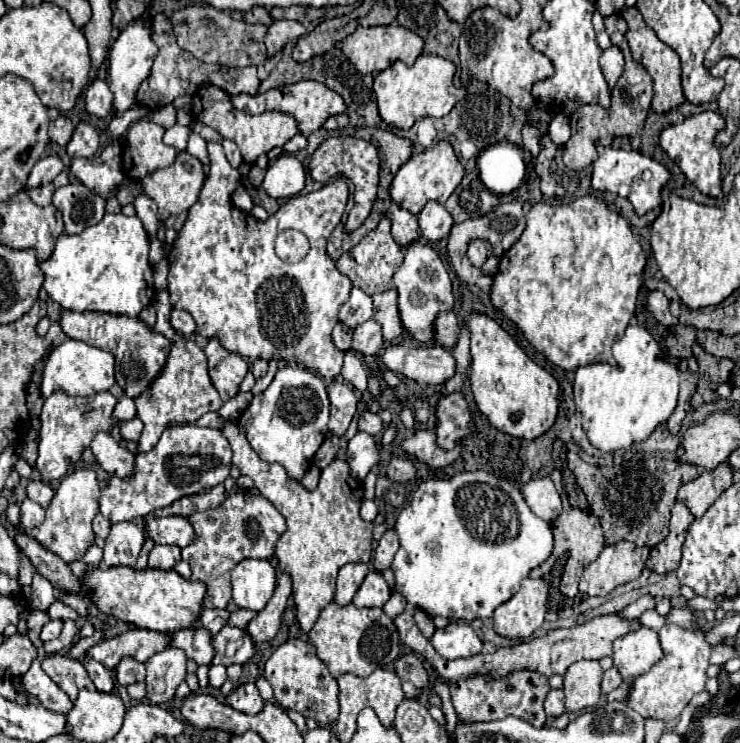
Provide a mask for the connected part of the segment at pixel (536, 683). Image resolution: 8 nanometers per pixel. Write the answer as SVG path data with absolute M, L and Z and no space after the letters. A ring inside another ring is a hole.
M515 671L507 679L489 679L485 675L477 675L473 679L461 679L449 685L451 699L457 715L463 721L495 721L503 719L507 715L515 715L533 727L545 725L545 711L543 701L545 695L551 691L549 679L545 675L533 673L533 671Z

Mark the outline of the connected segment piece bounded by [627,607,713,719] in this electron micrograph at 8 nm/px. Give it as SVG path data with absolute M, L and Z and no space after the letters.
M687 607L671 609L671 613L667 615L667 625L659 631L659 641L663 647L663 659L653 665L649 673L633 681L627 705L641 717L673 719L683 711L683 707L695 693L703 691L707 681L705 671L709 667L709 655L713 647L705 641L703 631L695 625L693 611Z

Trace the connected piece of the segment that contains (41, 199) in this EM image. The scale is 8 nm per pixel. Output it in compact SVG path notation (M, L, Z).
M47 183L47 185L41 185L41 187L31 187L31 189L27 189L27 195L31 197L31 201L33 201L35 205L45 207L45 205L51 203L53 191L55 191L53 183Z

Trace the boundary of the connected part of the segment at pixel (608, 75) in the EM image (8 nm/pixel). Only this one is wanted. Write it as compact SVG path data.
M615 45L605 49L599 63L601 63L601 71L603 71L609 87L613 89L619 75L621 75L621 71L623 71L623 53L621 53L621 49L617 49Z

